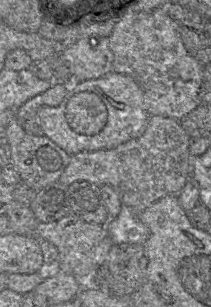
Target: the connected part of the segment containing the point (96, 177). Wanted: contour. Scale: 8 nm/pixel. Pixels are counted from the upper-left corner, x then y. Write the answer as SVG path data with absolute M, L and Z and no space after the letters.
M150 116L144 132L116 148L81 152L74 154L58 182L66 186L76 181L88 181L99 186L110 185L117 193L122 205L133 209L144 209L168 195L177 195L191 177L191 155L189 152L191 137L179 120L163 116Z

